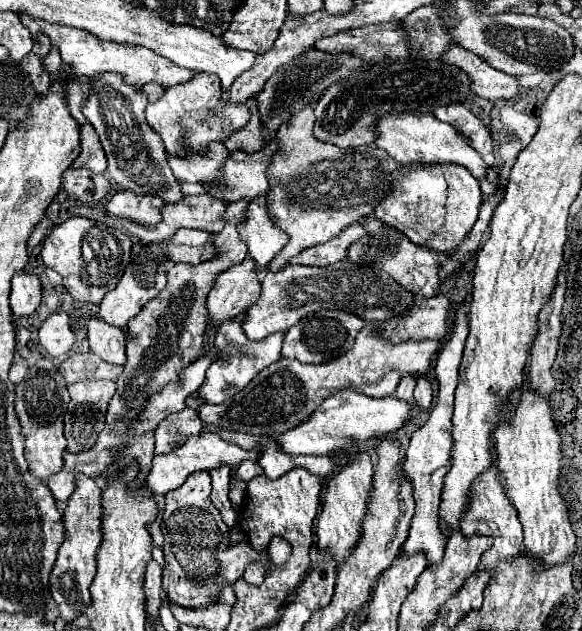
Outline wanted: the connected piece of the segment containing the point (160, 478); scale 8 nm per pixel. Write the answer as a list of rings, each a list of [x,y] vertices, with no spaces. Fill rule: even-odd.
[[[201,433],[199,437],[191,437],[183,447],[177,447],[175,451],[167,453],[167,455],[155,455],[153,457],[153,467],[151,467],[151,475],[147,475],[147,487],[151,491],[155,491],[157,495],[165,495],[177,487],[183,485],[183,481],[193,473],[193,471],[211,471],[215,467],[221,465],[229,465],[231,467],[231,490],[229,491],[230,501],[241,507],[245,498],[246,483],[241,483],[239,479],[235,479],[235,469],[241,461],[249,459],[249,461],[257,461],[261,455],[261,449],[251,449],[245,451],[235,443],[229,443],[225,439],[221,439],[215,433]]]

